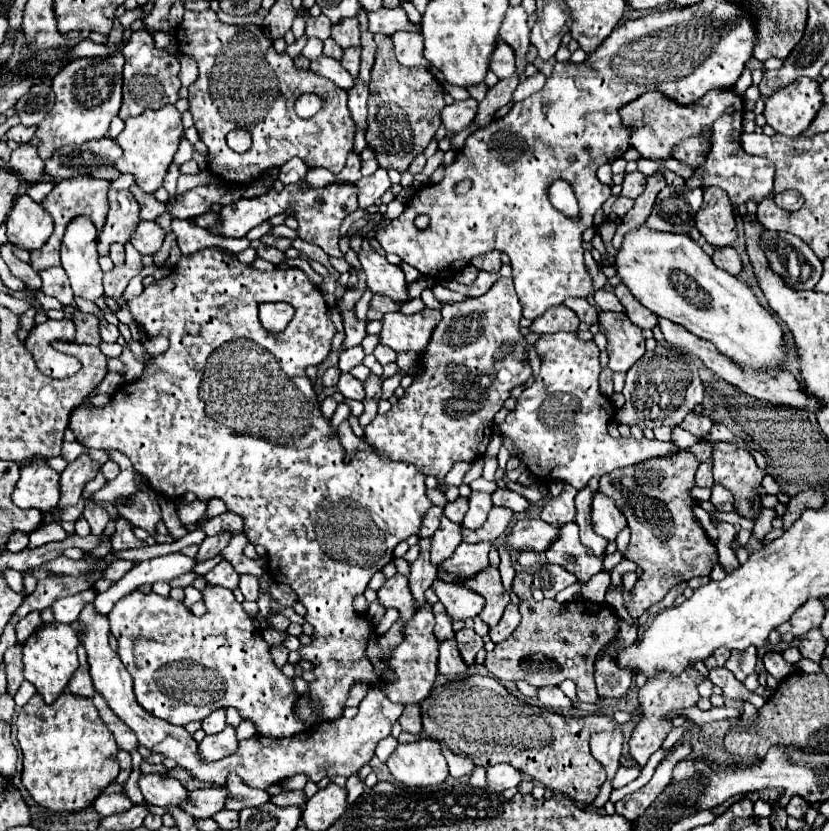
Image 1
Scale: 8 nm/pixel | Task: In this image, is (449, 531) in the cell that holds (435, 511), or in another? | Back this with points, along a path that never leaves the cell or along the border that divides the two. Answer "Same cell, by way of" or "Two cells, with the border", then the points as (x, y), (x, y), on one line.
Two cells, with the border (430, 538), (438, 529), (440, 518), (442, 517), (443, 513)

